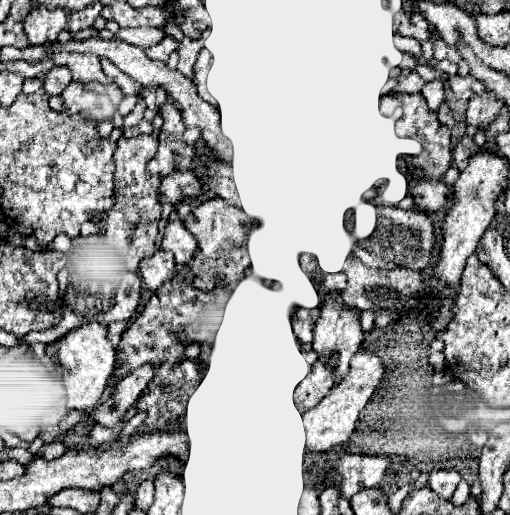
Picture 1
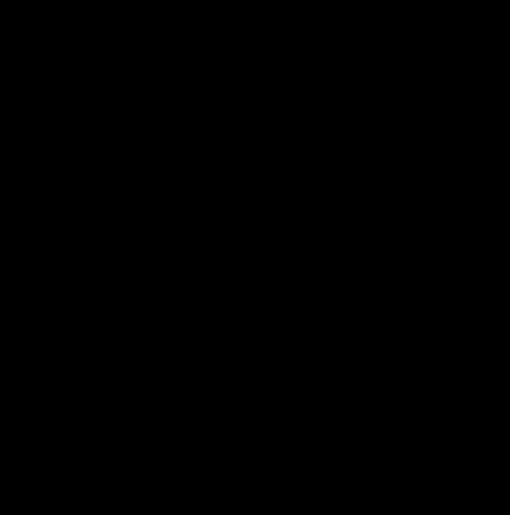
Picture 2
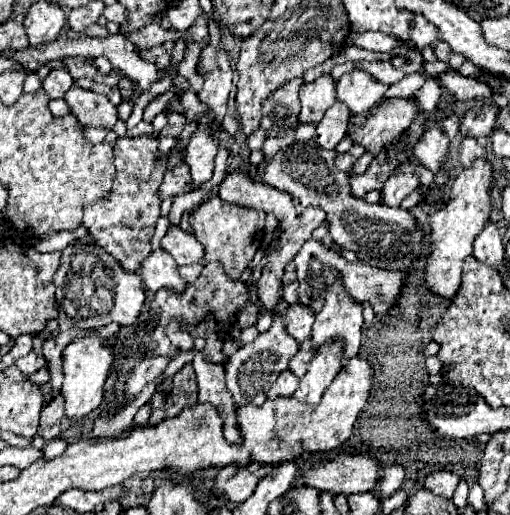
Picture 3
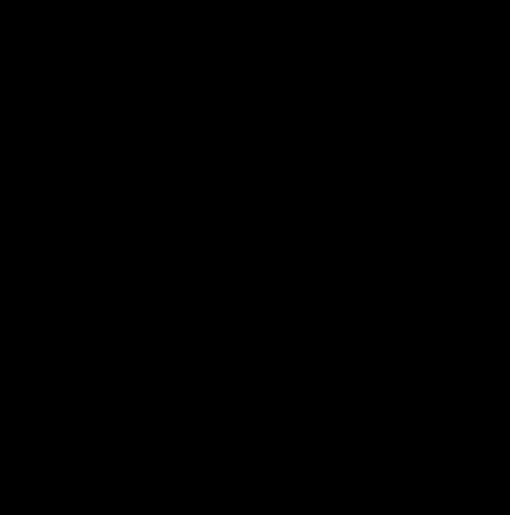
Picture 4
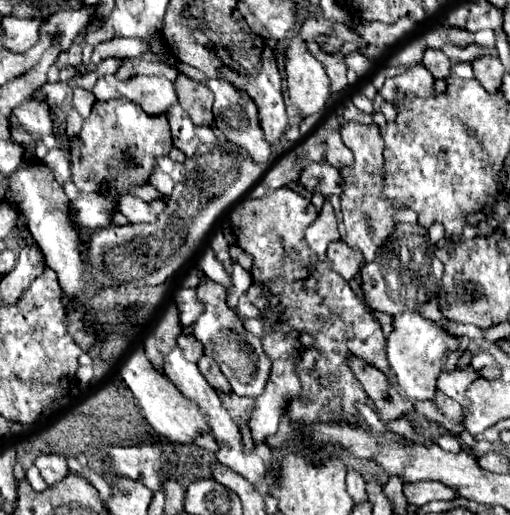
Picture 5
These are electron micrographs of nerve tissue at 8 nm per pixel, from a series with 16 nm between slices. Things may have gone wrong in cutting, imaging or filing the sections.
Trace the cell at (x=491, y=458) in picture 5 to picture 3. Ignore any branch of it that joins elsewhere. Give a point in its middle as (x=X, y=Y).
(x=7, y=474)

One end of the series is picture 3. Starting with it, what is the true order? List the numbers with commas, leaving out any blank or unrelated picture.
3, 1, 5

